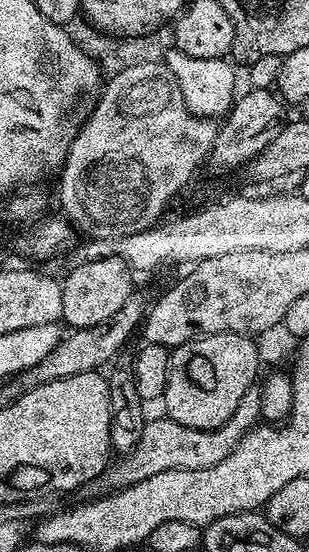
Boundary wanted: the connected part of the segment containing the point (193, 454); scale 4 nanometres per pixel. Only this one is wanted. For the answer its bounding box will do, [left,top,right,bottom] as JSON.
[86,392,261,496]

